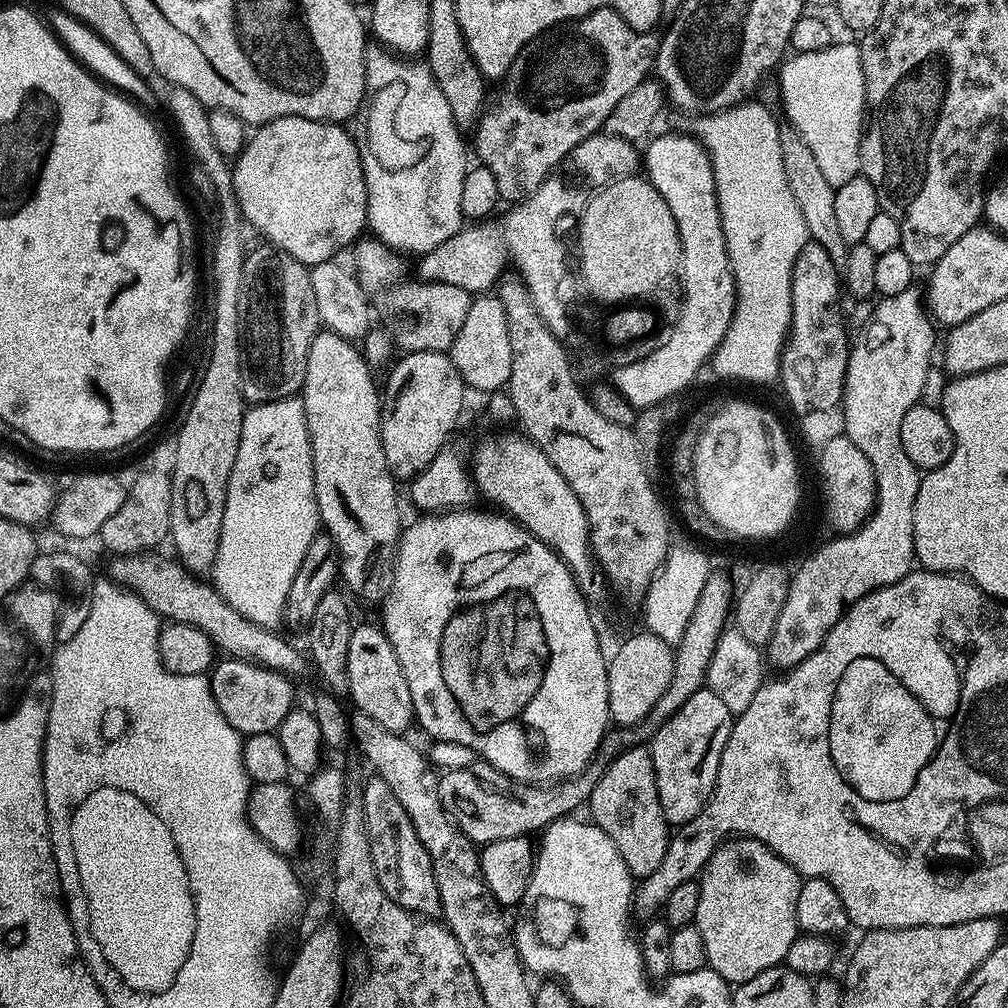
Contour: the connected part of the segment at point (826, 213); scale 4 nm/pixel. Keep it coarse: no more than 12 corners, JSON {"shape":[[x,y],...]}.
{"shape":[[778,123],[782,170],[809,241],[843,270],[850,245],[834,194],[802,134]]}

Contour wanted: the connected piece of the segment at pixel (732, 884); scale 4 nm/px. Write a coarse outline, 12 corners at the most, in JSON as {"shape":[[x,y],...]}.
{"shape":[[748,836],[698,877],[707,967],[735,986],[798,935],[802,877]]}

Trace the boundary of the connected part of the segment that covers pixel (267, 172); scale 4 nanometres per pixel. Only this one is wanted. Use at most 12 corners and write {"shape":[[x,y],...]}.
{"shape":[[283,116],[232,164],[240,215],[298,262],[368,223],[347,127]]}

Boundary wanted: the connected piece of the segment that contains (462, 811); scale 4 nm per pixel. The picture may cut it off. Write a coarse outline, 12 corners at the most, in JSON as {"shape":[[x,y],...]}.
{"shape":[[483,762],[439,777],[441,805],[476,846],[583,809],[602,768],[547,786]]}

